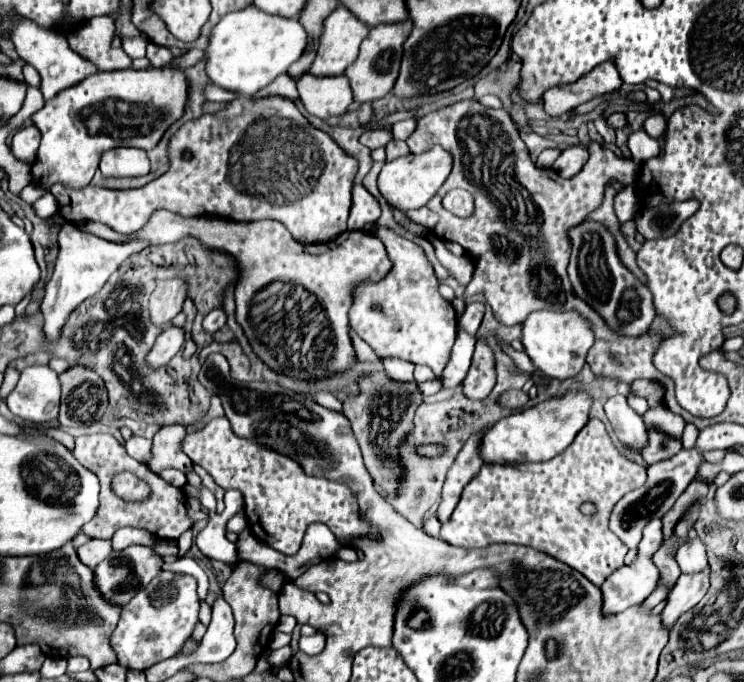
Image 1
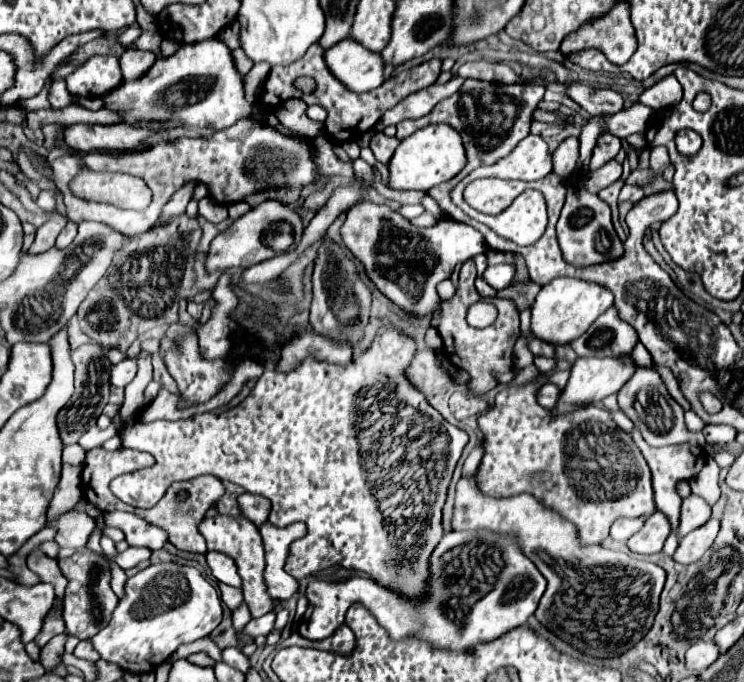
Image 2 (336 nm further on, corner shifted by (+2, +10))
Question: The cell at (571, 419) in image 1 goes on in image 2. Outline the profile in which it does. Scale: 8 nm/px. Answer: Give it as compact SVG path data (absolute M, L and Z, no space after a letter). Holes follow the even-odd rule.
M578 357L576 363L572 365L568 385L562 391L562 397L558 401L558 409L554 413L570 413L578 407L590 405L590 403L600 403L604 397L618 393L622 385L634 375L636 363L632 357Z

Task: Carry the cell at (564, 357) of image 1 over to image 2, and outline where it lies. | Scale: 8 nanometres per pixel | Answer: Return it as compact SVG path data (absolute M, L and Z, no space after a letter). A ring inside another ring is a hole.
M558 277L550 283L546 283L534 305L532 305L532 333L552 345L566 345L578 339L592 323L594 319L604 313L612 305L612 291L600 283L584 281L584 279L570 279L570 277Z

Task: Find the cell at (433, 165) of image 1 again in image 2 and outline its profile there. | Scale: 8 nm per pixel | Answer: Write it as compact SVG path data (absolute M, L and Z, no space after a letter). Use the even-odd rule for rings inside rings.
M434 123L428 125L416 133L412 133L410 137L406 137L388 169L390 169L390 187L392 189L416 189L416 191L428 191L432 187L436 187L438 183L450 181L452 177L456 177L466 165L466 149L462 145L462 137L460 133L454 131L454 127L446 125L446 123Z

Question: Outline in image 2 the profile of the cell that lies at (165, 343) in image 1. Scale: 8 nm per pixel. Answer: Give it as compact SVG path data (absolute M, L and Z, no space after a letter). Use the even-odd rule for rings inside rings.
M126 359L126 361L118 363L118 365L112 365L110 385L112 387L126 387L134 377L136 377L136 361Z

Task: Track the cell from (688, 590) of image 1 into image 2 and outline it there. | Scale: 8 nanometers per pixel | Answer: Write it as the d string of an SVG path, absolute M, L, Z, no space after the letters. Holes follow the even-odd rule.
M710 517L702 527L694 529L692 533L688 533L680 539L674 559L682 561L684 565L698 561L712 547L712 543L718 535L718 529L720 529L720 521L716 517Z

